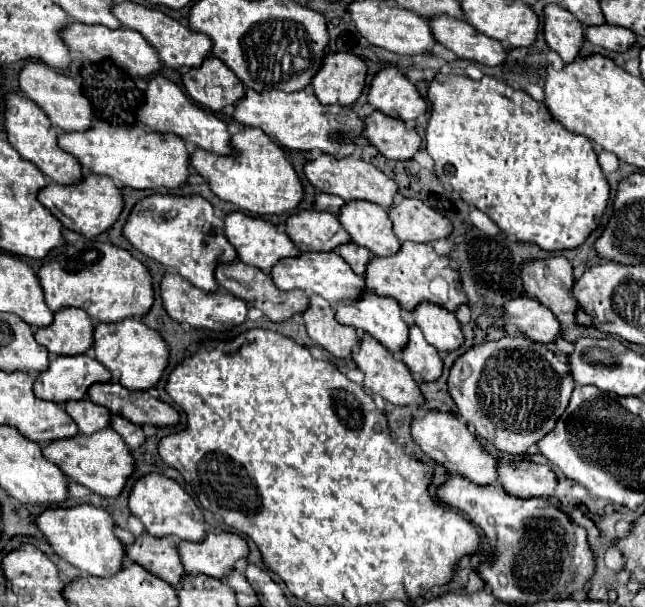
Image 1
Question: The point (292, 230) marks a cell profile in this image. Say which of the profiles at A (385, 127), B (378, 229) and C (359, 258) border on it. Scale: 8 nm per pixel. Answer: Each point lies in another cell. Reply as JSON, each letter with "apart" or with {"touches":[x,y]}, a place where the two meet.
{"A":"apart","B":{"touches":[343,227]},"C":{"touches":[342,244]}}

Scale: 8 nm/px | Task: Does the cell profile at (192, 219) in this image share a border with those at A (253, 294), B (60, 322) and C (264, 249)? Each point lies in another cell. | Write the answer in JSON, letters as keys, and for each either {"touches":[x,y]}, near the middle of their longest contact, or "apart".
{"A":{"touches":[215,268]},"B":"apart","C":{"touches":[228,239]}}

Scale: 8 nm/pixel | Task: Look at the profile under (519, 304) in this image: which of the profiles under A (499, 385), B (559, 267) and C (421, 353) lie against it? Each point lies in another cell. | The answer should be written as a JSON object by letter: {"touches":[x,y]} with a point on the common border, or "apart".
{"A":{"touches":[533,340]},"B":{"touches":[541,303]},"C":"apart"}

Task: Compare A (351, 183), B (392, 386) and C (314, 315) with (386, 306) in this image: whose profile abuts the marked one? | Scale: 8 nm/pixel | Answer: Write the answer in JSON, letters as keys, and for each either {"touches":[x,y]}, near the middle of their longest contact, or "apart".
{"A":"apart","B":{"touches":[379,341]},"C":{"touches":[342,323]}}

